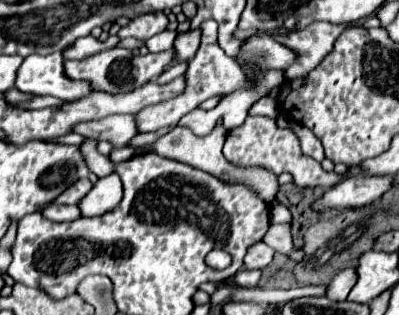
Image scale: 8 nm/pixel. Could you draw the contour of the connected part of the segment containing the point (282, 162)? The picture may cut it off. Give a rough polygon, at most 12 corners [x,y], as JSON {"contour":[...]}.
{"contour":[[247,116],[227,132],[223,156],[235,166],[289,172],[299,188],[335,186],[303,156],[297,136],[273,118]]}

